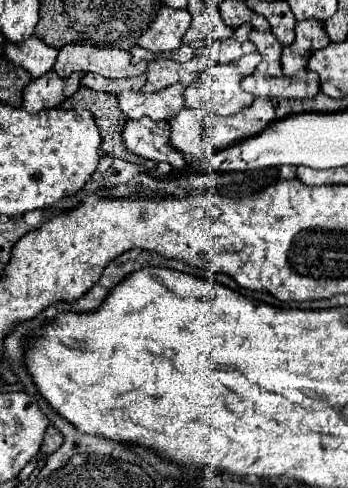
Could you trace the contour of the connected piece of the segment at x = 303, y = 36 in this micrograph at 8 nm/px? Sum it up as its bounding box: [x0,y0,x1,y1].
[282,19,330,77]

